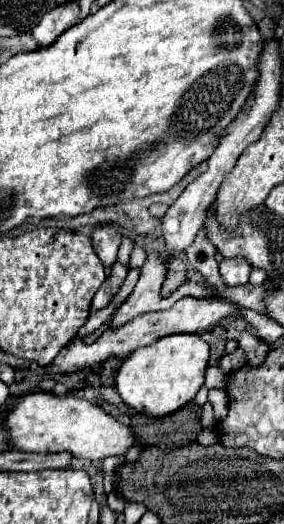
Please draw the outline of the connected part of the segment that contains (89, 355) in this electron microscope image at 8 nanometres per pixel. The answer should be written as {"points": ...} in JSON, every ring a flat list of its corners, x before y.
{"points":[[185,296,185,298,177,300,169,310,141,314,141,316,129,320,127,324,123,324,119,328,105,330,101,334,101,338,97,342,93,342,93,344,85,344,81,338,73,338,59,352,59,356,51,362,51,366,47,366,47,372,51,372,51,374,75,374,75,372,93,368,97,364,103,364,109,358,127,358,137,348,149,346,149,344,153,344,155,340,159,340,163,336,171,336,171,334,201,334,201,332,209,330,213,324,217,324,221,318,235,316,235,308,237,308,235,302,231,302,227,298,219,298,219,296,211,298,211,300,199,300,199,298]]}

